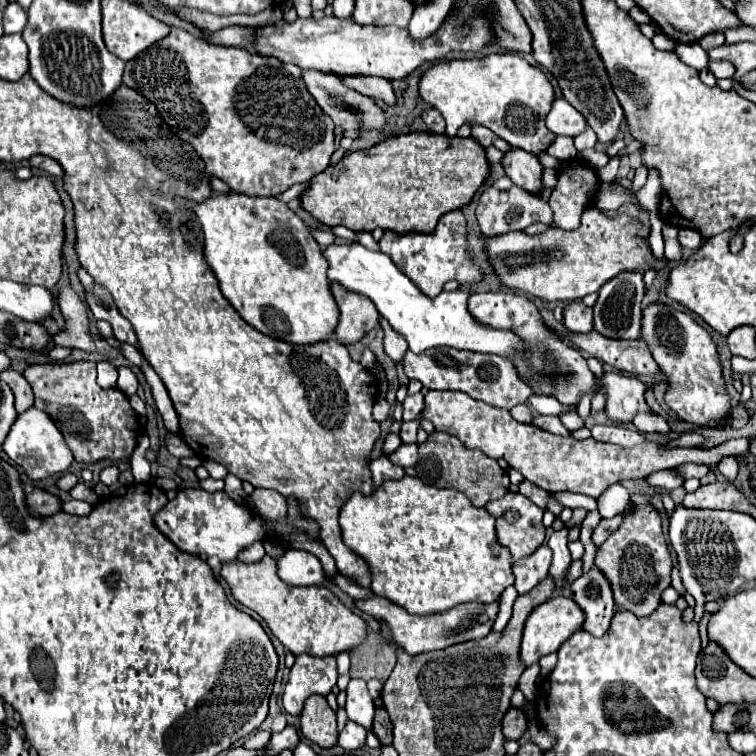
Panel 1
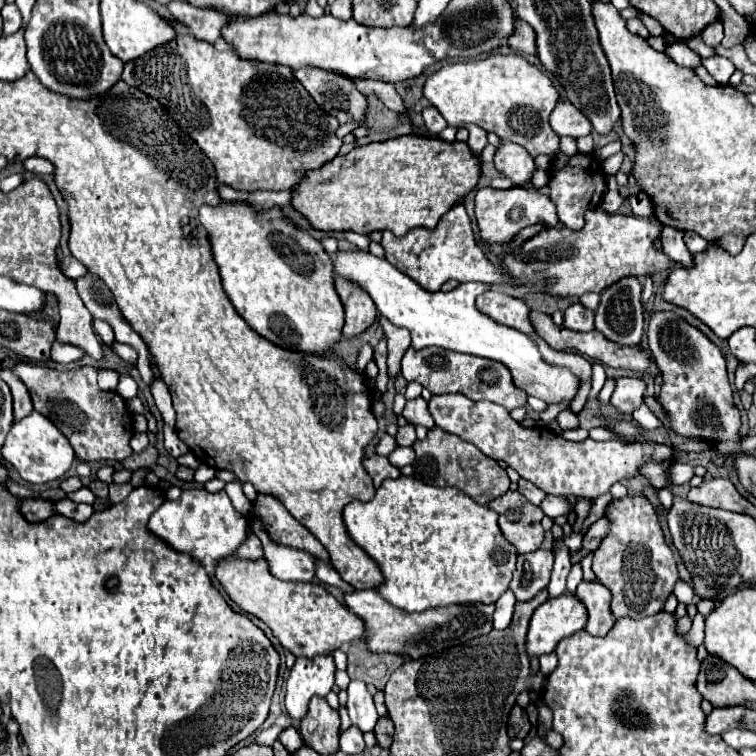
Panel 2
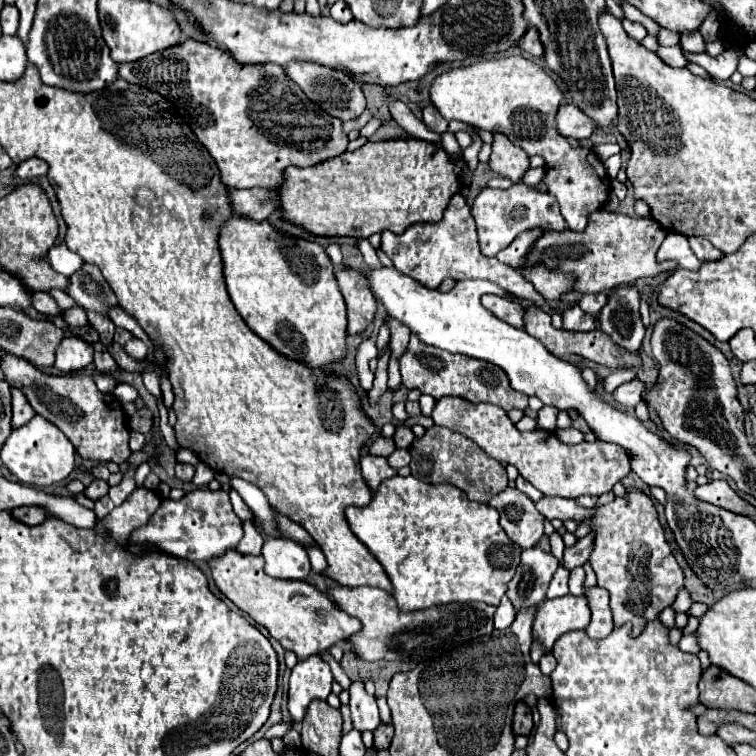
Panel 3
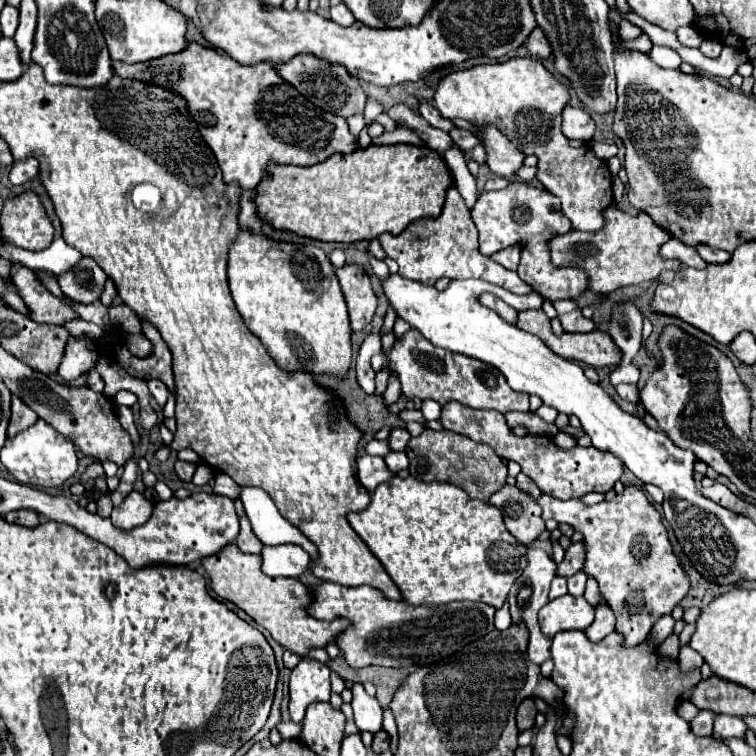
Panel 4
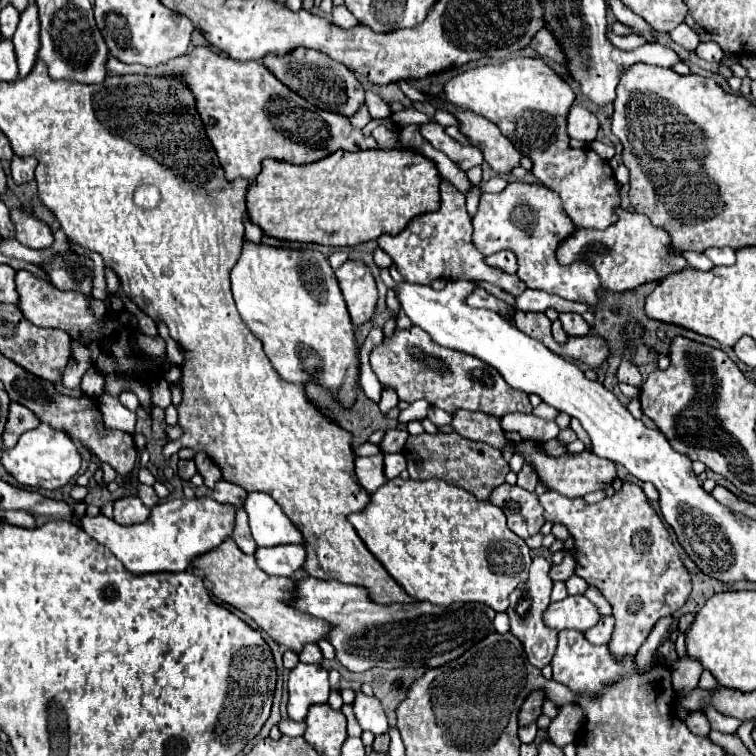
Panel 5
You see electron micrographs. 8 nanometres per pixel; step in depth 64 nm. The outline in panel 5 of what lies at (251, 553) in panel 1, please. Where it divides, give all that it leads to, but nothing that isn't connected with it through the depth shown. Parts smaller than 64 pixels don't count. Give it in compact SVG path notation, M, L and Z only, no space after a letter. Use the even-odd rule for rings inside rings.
M242 506L236 508L236 524L234 524L234 532L232 538L236 540L238 548L246 554L254 554L256 552L256 542L252 540L252 534L248 532L248 516L244 512Z

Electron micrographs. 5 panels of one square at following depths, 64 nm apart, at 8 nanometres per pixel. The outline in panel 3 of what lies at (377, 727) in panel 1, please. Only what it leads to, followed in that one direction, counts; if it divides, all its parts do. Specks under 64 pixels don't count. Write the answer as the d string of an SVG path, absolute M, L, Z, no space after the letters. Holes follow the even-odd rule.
M380 724L374 730L374 750L386 750L392 742L394 736L394 728L390 724Z

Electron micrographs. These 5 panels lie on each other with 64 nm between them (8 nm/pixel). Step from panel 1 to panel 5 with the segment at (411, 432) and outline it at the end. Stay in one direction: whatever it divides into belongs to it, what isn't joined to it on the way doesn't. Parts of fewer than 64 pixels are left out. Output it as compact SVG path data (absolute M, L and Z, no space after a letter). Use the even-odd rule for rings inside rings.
M388 430L380 442L380 454L396 454L402 452L406 444L408 432L406 430Z

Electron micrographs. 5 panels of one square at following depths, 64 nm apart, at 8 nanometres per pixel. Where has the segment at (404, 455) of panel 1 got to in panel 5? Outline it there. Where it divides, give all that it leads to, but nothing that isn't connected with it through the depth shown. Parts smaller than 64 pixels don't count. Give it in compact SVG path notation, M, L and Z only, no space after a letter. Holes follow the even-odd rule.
M392 454L392 456L384 456L384 476L388 480L400 476L406 470L406 460L402 454Z

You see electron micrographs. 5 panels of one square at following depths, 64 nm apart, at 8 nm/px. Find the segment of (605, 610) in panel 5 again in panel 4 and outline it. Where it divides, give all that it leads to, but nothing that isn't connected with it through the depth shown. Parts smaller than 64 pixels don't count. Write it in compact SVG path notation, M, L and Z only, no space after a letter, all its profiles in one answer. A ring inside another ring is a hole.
M588 577L587 579L586 590L583 596L593 606L599 603L607 604L606 600L600 594L598 583L592 577Z

